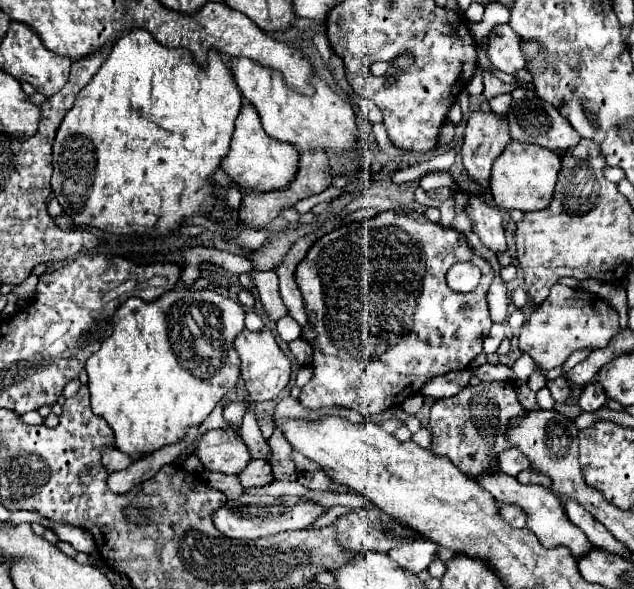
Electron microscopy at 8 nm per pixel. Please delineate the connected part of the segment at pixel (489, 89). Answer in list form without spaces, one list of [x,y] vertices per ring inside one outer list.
[[[482,67],[482,77],[484,77],[484,97],[486,99],[492,99],[492,97],[496,97],[496,95],[500,95],[500,93],[510,93],[516,85],[506,85],[506,83],[502,83],[496,75],[494,75],[494,71],[492,69],[488,69],[488,67]]]

